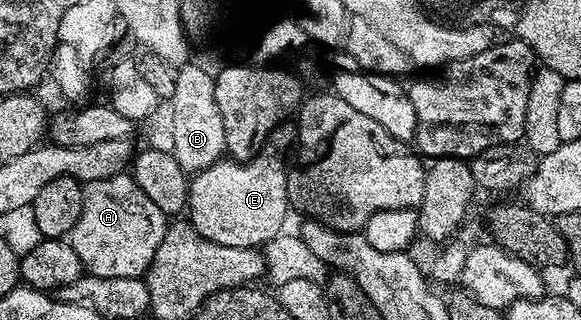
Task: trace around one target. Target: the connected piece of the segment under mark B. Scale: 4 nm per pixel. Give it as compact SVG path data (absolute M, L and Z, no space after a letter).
M186 64L175 73L175 92L168 99L169 134L173 137L171 151L179 167L189 176L211 168L222 161L225 154L223 116L219 116L219 104L215 104L215 77L201 66Z

